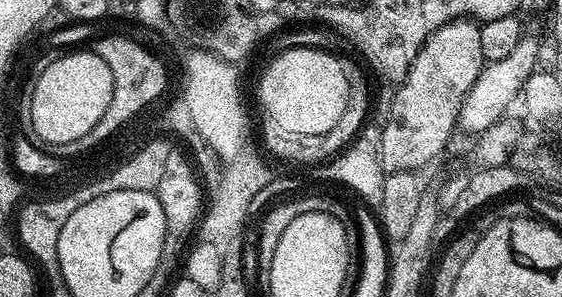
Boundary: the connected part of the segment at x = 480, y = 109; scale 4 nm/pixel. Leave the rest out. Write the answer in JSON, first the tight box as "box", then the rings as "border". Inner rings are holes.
{"box":[458,31,540,135],"border":[[[530,31],[523,32],[515,49],[507,58],[487,62],[477,76],[477,81],[469,88],[458,111],[458,125],[468,133],[480,135],[503,116],[502,111],[521,94],[524,83],[536,71],[538,53],[540,51],[539,39]]]}

